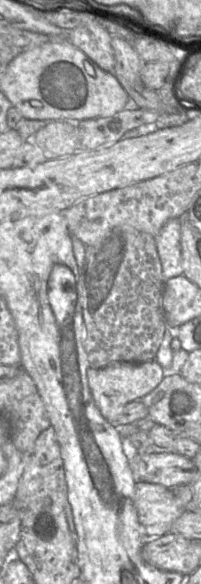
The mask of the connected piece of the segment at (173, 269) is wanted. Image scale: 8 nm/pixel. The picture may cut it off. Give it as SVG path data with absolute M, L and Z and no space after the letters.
M181 218L170 219L155 236L165 281L183 275L180 240Z

